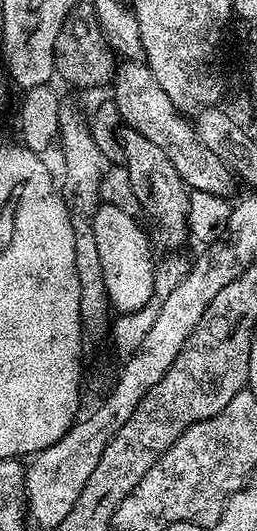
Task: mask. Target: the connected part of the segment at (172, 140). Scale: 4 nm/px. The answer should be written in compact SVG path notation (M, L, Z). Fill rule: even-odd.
M120 61L115 68L114 86L113 100L117 104L120 119L130 129L141 132L141 136L157 144L157 148L161 148L161 152L165 152L165 156L173 160L173 168L177 168L181 180L188 188L201 192L213 192L213 196L226 199L232 197L236 179L233 177L231 167L205 148L205 144L198 138L194 125L176 110L169 96L165 96L165 88L157 84L146 61Z

